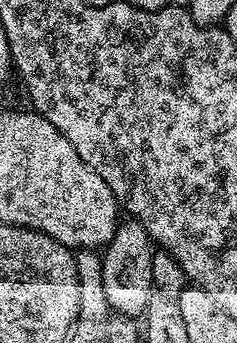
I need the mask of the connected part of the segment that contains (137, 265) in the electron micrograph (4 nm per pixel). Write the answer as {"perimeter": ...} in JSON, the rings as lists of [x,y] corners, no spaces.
{"perimeter":[[[128,217],[115,227],[115,235],[102,251],[105,300],[117,314],[139,316],[146,311],[155,290],[153,280],[153,243],[147,229],[137,219]]]}

